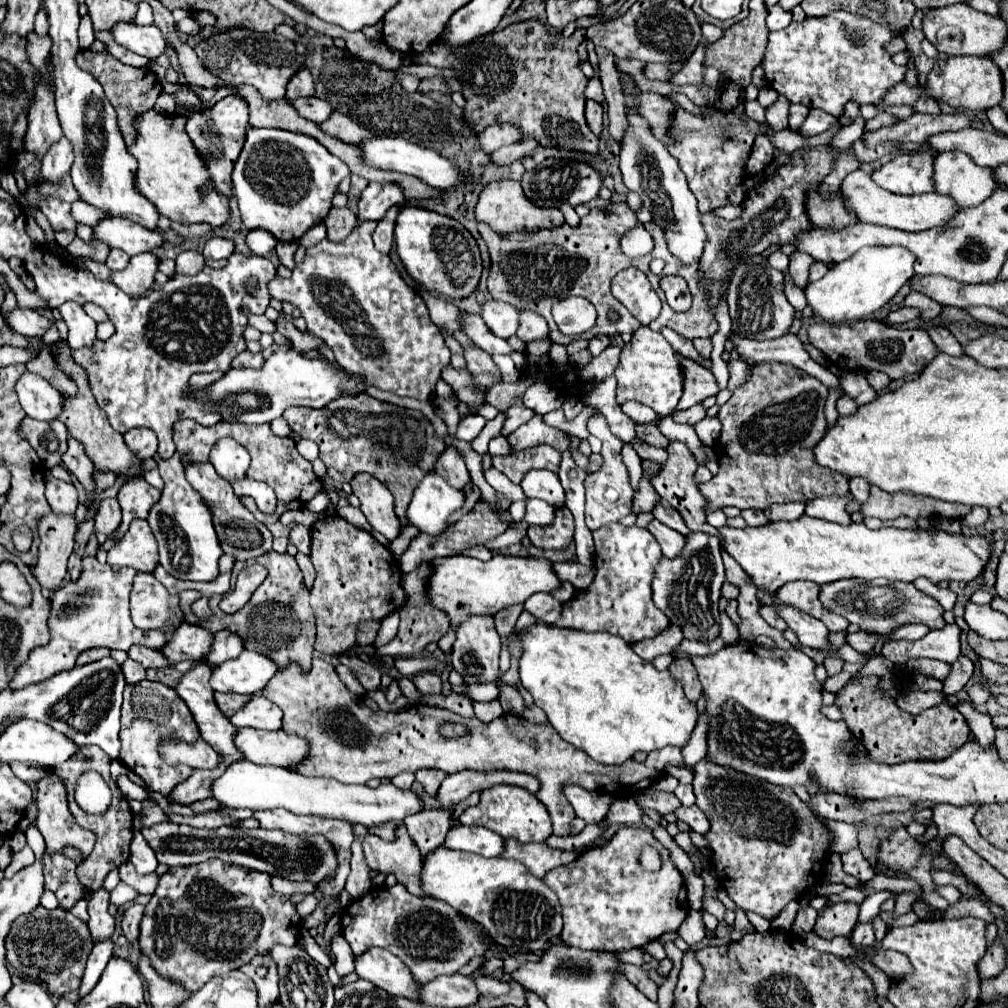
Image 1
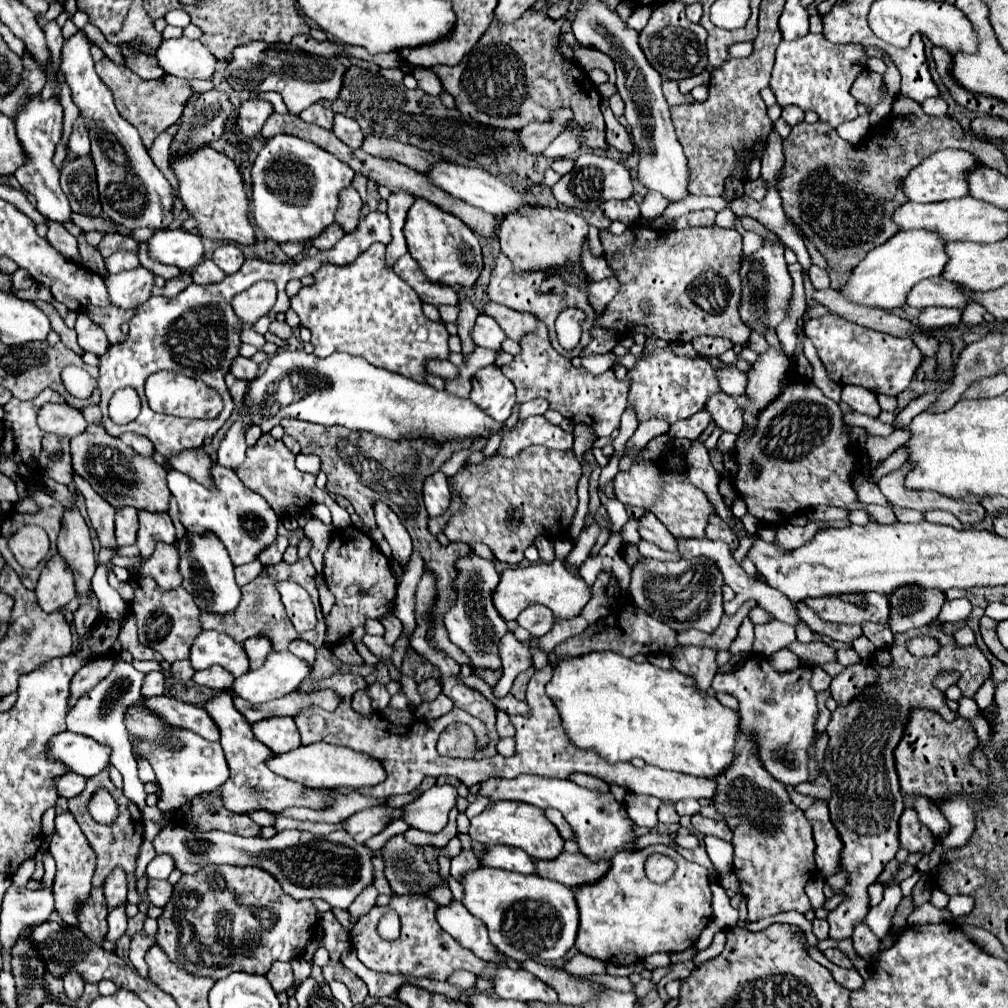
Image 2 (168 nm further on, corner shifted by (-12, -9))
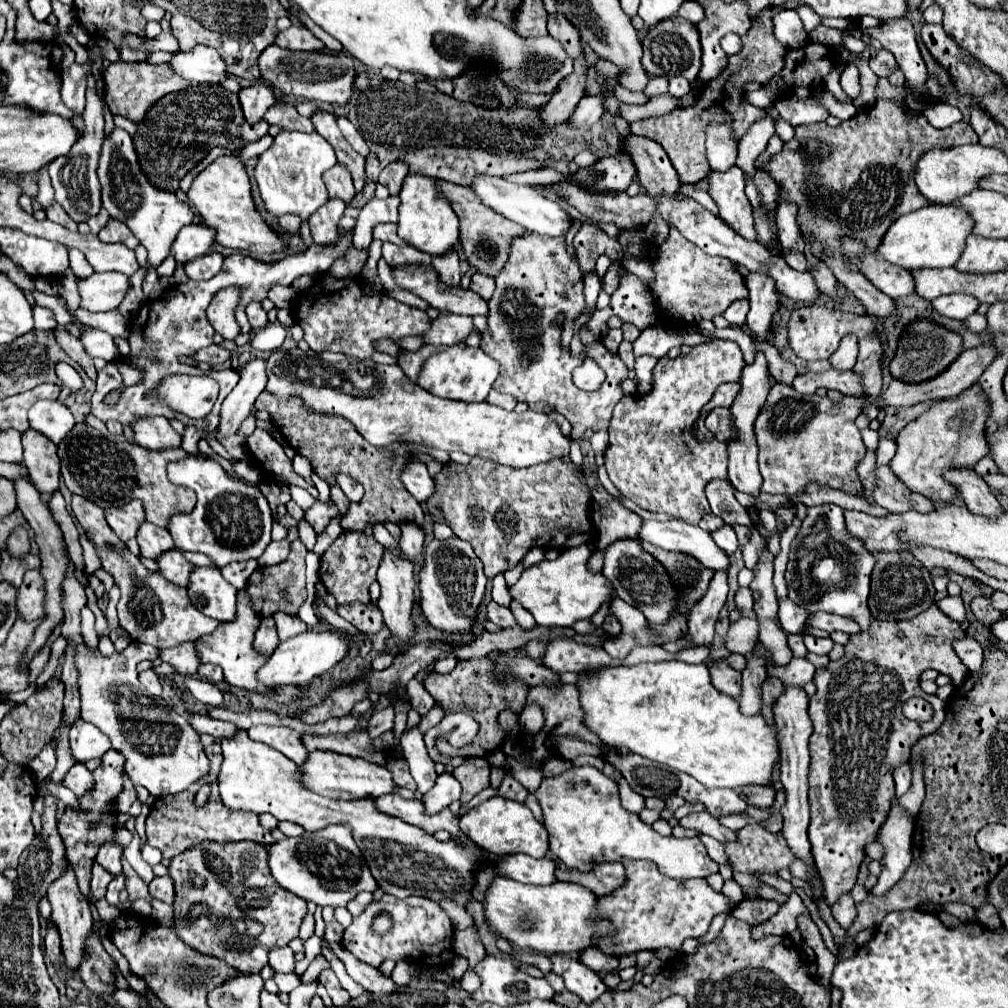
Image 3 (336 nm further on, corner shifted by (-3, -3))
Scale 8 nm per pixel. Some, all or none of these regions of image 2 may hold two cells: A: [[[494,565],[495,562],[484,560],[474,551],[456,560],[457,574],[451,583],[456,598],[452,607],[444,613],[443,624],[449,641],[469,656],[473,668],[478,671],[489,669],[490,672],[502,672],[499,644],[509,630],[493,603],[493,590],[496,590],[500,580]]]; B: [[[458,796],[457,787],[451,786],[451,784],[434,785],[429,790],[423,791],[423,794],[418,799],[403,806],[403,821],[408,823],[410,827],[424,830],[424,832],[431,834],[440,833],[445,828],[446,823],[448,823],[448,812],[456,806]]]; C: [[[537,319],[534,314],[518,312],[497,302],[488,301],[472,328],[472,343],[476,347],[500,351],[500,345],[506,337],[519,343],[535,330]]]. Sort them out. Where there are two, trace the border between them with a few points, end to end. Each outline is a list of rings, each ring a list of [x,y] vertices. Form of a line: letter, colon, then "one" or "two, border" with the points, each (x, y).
A: one
B: one
C: two, border (480, 313), (489, 315), (506, 336)

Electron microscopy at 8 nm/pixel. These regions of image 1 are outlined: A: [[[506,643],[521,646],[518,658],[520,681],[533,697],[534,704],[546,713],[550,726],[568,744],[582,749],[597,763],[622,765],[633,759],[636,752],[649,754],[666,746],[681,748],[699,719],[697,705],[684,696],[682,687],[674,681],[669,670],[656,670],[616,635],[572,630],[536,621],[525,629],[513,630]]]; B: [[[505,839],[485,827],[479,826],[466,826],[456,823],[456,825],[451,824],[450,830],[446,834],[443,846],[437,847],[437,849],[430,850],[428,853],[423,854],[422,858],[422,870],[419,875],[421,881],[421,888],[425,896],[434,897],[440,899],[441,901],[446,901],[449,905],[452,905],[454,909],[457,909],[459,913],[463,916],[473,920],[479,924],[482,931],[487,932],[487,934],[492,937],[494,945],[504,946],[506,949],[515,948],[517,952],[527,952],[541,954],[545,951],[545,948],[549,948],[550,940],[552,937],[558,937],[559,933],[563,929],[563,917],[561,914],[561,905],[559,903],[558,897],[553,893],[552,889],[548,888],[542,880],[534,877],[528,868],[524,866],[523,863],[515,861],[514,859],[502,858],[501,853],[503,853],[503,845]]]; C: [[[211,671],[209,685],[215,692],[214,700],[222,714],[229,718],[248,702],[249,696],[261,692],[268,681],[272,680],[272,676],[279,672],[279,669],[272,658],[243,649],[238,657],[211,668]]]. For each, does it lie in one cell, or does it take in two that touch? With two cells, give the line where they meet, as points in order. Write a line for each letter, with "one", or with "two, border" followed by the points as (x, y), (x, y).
A: one
B: two, border (443, 846), (475, 852), (486, 857), (500, 856)
C: two, border (215, 692), (237, 692), (248, 696)

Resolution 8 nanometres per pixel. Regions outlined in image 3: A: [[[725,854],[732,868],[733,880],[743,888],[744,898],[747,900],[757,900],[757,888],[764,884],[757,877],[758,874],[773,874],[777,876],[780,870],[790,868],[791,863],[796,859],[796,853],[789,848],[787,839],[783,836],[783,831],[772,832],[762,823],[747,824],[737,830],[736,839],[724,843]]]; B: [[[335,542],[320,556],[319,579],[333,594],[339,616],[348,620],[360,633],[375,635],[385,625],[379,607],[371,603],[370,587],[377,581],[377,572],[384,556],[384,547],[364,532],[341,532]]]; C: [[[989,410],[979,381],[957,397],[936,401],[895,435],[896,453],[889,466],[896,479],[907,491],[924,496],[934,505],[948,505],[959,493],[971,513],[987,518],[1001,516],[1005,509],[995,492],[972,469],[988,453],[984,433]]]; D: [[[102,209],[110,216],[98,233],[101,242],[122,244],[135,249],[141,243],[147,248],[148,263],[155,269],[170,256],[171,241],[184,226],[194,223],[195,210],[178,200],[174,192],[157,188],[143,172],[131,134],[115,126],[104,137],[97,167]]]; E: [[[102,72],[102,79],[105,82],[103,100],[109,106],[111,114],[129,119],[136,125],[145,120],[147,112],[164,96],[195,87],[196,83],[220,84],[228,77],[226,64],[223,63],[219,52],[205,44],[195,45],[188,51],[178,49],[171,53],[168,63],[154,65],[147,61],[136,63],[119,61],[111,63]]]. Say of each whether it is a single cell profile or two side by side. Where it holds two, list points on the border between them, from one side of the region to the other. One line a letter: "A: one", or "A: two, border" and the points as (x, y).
A: one
B: two, border (370, 603), (351, 602), (337, 605)
C: two, border (971, 469), (969, 467), (956, 468), (950, 470), (944, 476), (957, 487), (958, 492)
D: two, border (110, 217), (116, 218), (123, 223), (139, 242)
E: two, border (168, 62), (169, 68), (175, 74), (195, 83)

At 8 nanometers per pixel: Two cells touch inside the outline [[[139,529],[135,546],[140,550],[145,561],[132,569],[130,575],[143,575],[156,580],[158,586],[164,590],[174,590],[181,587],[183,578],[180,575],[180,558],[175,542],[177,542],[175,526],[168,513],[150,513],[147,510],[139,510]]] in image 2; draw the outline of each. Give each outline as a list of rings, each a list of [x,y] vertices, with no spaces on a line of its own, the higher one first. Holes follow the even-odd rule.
[[[139,510],[138,515],[139,529],[135,546],[138,547],[144,559],[152,556],[156,543],[175,544],[177,542],[175,526],[168,513],[150,513],[147,510]]]
[[[156,543],[152,556],[132,569],[130,575],[143,575],[156,580],[164,590],[174,590],[181,587],[183,578],[179,569],[180,558],[175,544]]]

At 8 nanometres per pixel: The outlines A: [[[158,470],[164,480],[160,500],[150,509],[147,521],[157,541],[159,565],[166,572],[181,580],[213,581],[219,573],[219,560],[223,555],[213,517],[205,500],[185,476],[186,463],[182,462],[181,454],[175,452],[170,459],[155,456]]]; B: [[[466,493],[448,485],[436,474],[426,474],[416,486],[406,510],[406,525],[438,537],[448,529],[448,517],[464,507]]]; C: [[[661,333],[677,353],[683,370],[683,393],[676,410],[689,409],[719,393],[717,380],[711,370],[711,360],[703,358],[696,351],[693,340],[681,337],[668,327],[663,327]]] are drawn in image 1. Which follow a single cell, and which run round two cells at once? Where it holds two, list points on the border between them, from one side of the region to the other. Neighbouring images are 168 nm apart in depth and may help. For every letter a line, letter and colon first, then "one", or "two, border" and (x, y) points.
A: one
B: one
C: two, border (677, 354), (679, 353), (696, 360), (710, 368)

